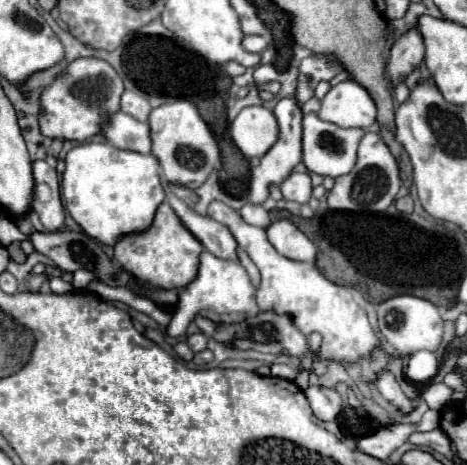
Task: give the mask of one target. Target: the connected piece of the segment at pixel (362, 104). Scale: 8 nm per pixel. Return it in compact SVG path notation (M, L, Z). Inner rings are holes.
M347 79L331 87L331 91L323 97L317 115L319 119L339 127L367 129L371 123L375 123L375 113L377 109L369 93L353 79Z

